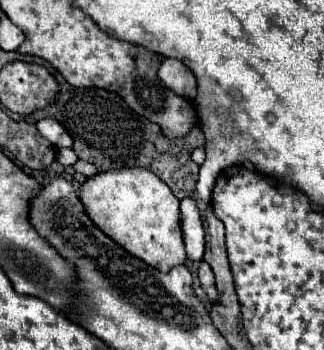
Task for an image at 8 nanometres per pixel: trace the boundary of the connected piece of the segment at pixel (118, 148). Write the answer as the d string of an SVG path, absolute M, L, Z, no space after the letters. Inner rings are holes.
M45 62L47 70L55 76L59 84L59 92L49 108L43 110L45 116L53 116L59 122L63 122L65 130L73 136L75 144L73 150L81 160L87 160L97 166L99 172L113 170L113 168L125 168L125 166L141 166L155 172L169 188L171 192L183 200L189 196L195 196L199 166L191 160L191 152L195 148L205 146L205 136L199 128L193 128L191 134L179 140L165 138L157 124L137 116L117 94L105 92L101 88L75 88L69 86L57 70L53 70Z

